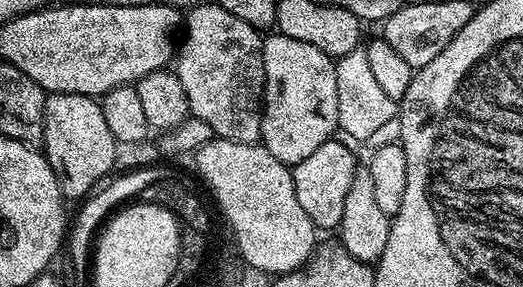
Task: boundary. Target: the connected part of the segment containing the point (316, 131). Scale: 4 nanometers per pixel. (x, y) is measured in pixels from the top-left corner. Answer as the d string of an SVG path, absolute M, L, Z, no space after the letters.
M272 31L264 37L264 103L260 141L289 167L302 163L337 132L338 92L336 61L318 47Z

